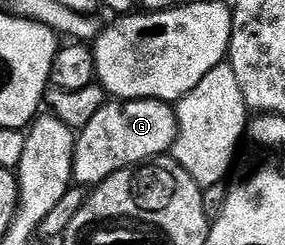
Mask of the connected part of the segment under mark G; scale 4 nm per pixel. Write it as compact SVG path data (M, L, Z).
M162 99L108 101L97 117L78 132L72 161L74 182L94 189L121 169L166 156L174 148L178 132L179 122L170 102Z

